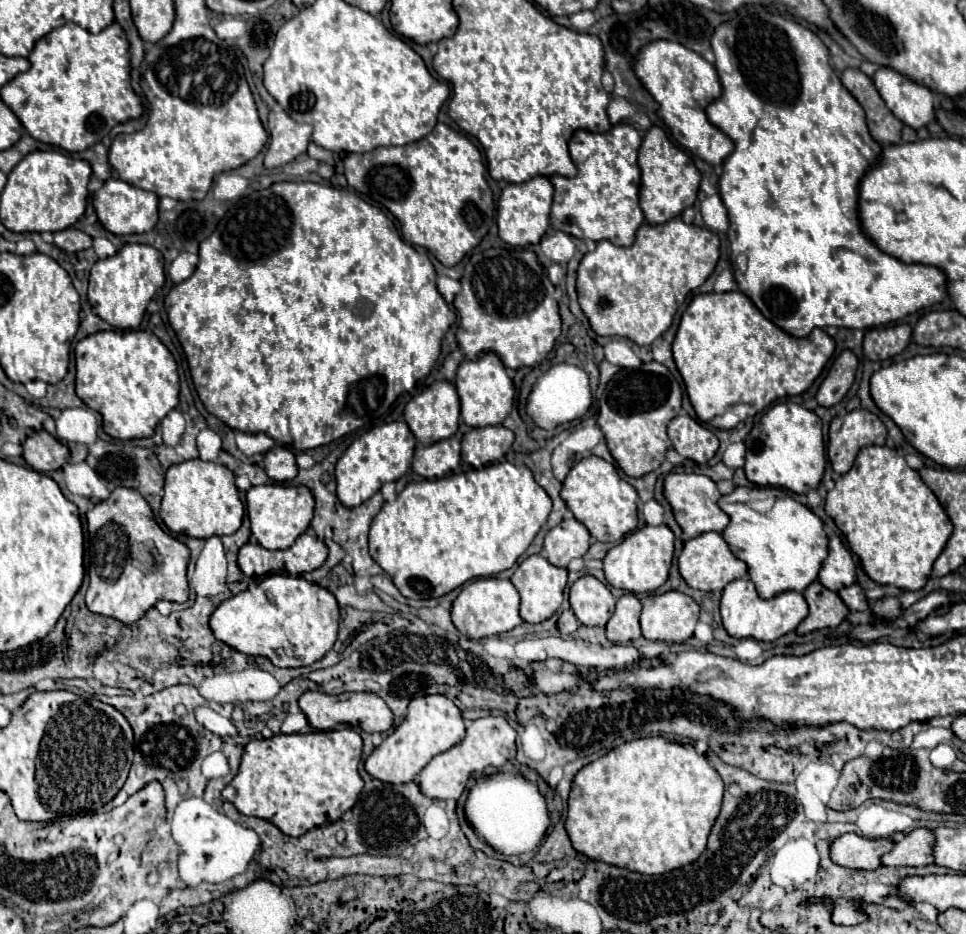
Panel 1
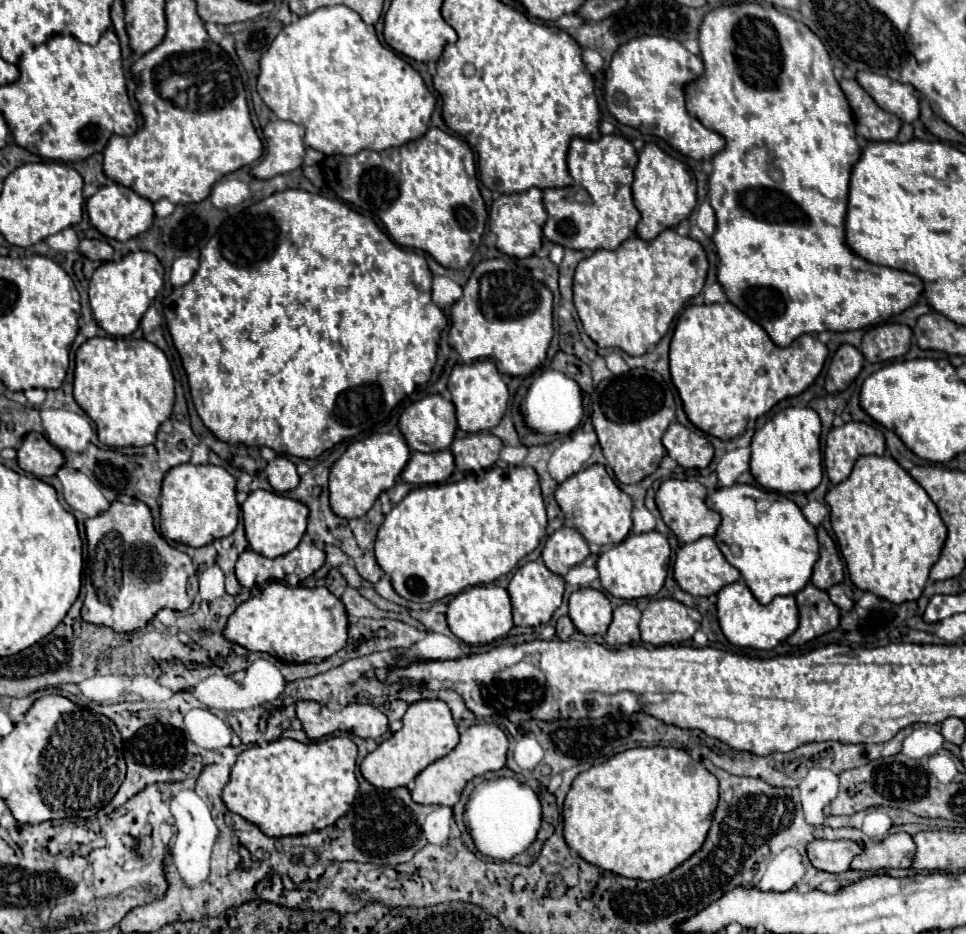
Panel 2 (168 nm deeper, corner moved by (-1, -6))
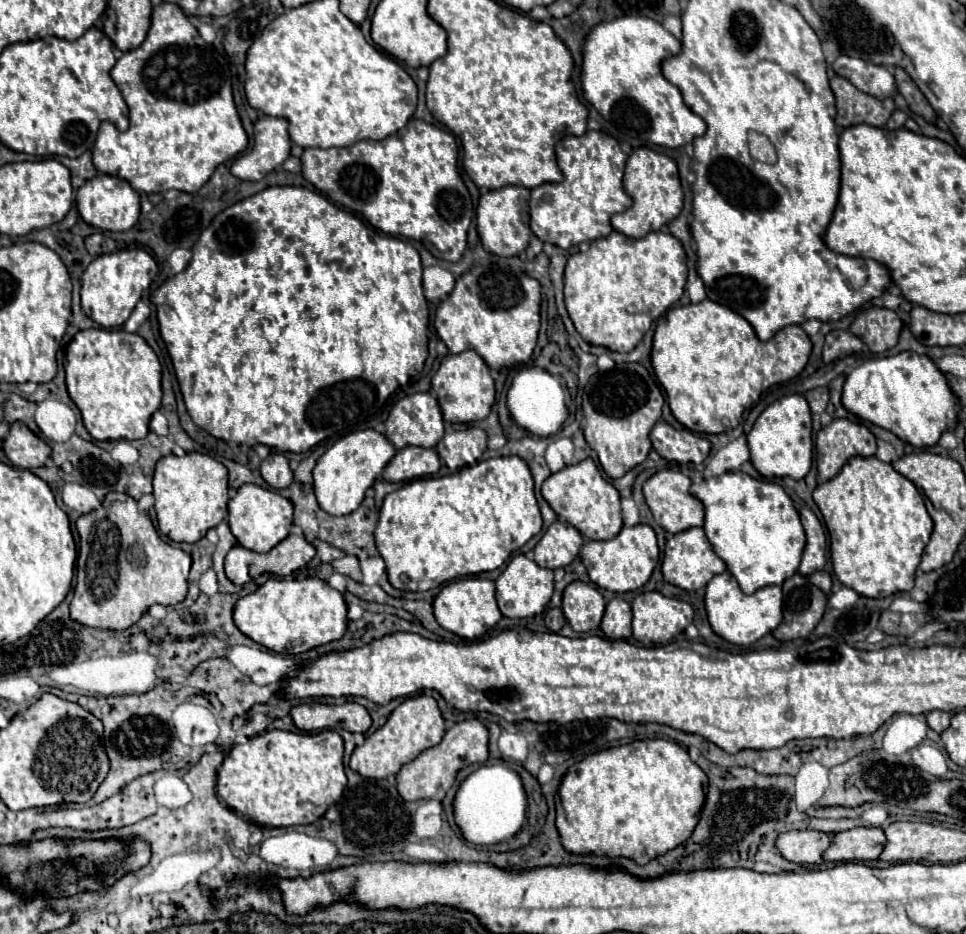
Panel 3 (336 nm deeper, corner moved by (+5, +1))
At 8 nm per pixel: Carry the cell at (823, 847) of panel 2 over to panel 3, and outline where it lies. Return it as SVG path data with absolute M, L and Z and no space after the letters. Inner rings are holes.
M787 831L775 839L775 847L787 861L799 865L821 865L823 851L831 845L831 835L821 831Z

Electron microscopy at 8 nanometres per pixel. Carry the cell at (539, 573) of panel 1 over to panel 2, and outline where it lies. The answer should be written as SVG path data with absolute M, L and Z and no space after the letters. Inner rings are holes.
M527 562L525 566L521 566L515 576L509 582L509 596L511 596L511 604L513 604L513 620L515 626L539 626L551 620L553 612L561 606L563 602L563 588L565 588L565 580L559 574L553 574L543 562Z

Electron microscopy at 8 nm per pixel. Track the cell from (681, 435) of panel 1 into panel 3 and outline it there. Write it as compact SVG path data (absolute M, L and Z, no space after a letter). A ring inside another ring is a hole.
M657 421L649 433L653 449L667 461L703 463L711 451L711 443L687 429L673 429L665 421Z

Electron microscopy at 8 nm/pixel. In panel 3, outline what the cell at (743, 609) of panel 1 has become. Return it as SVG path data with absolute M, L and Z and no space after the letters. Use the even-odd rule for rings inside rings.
M727 571L715 575L705 589L705 611L709 617L711 629L719 637L735 645L753 645L757 639L771 633L783 619L781 607L783 607L783 595L779 585L767 585L755 591L753 595L745 595L739 589L735 577Z

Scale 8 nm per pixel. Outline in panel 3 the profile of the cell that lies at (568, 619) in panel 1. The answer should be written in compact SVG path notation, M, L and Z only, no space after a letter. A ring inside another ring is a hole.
M549 609L547 611L547 615L545 615L545 625L547 625L547 629L549 631L559 631L563 625L565 625L565 615L563 615L563 611L561 609Z

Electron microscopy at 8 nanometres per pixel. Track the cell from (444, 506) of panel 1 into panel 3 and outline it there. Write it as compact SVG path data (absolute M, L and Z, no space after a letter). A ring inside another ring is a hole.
M517 455L483 459L473 467L445 475L413 479L389 493L379 511L375 529L377 549L387 565L389 583L401 591L427 591L447 581L493 571L501 567L515 549L523 547L541 531L541 513L533 493L533 477L527 463Z

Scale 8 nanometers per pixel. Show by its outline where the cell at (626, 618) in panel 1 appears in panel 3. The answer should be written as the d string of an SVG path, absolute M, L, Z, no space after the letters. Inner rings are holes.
M611 599L607 603L601 629L609 639L631 639L631 607L623 599Z

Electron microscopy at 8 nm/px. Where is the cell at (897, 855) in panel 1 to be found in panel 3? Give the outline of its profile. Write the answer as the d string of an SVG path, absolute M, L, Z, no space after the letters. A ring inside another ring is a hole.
M855 827L833 833L831 845L823 853L827 863L877 859L885 847L885 835L879 827Z

